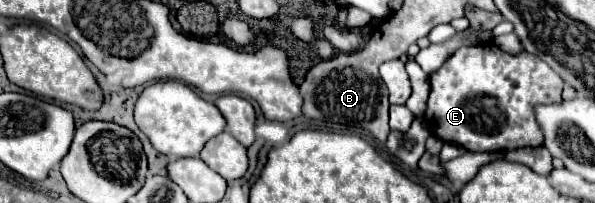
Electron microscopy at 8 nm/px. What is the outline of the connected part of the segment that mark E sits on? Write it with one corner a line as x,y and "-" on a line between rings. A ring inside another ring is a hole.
492,43
460,47
430,75
430,97
424,121
432,135
442,141
458,143
468,151
540,147
542,131
538,129
532,107
560,101
562,87
562,77
528,51
510,55

